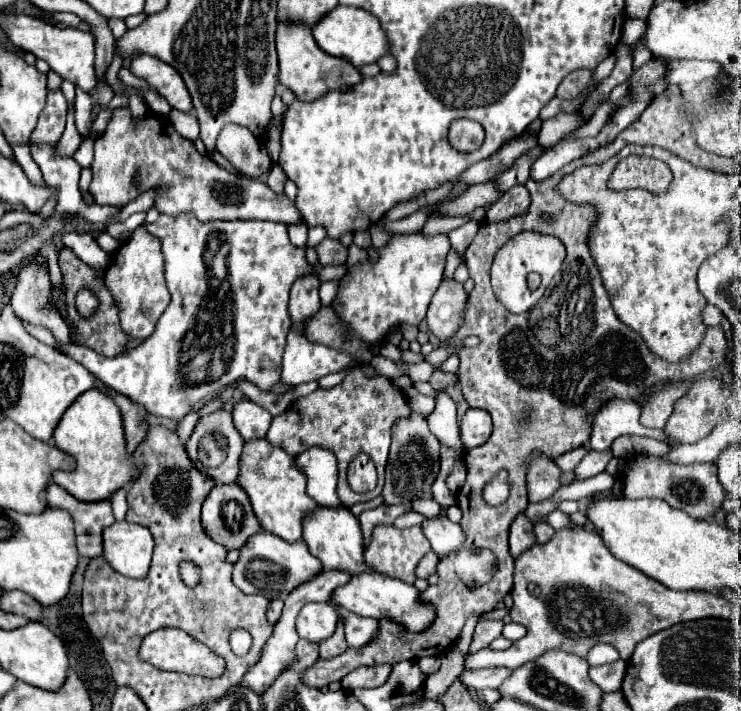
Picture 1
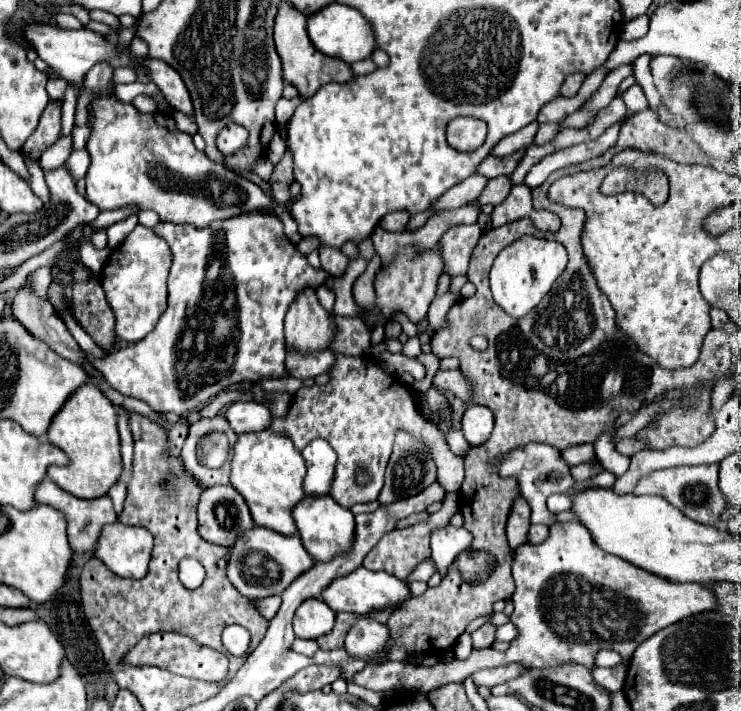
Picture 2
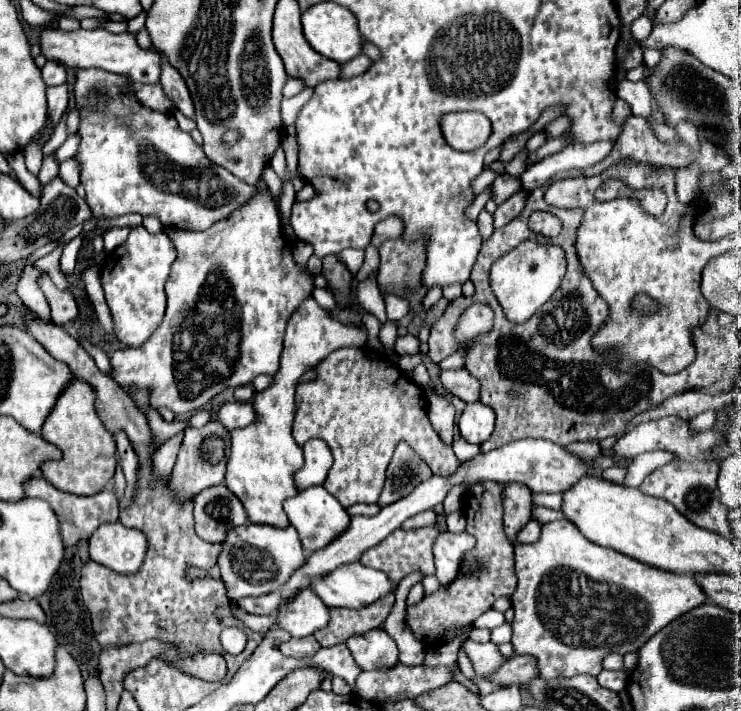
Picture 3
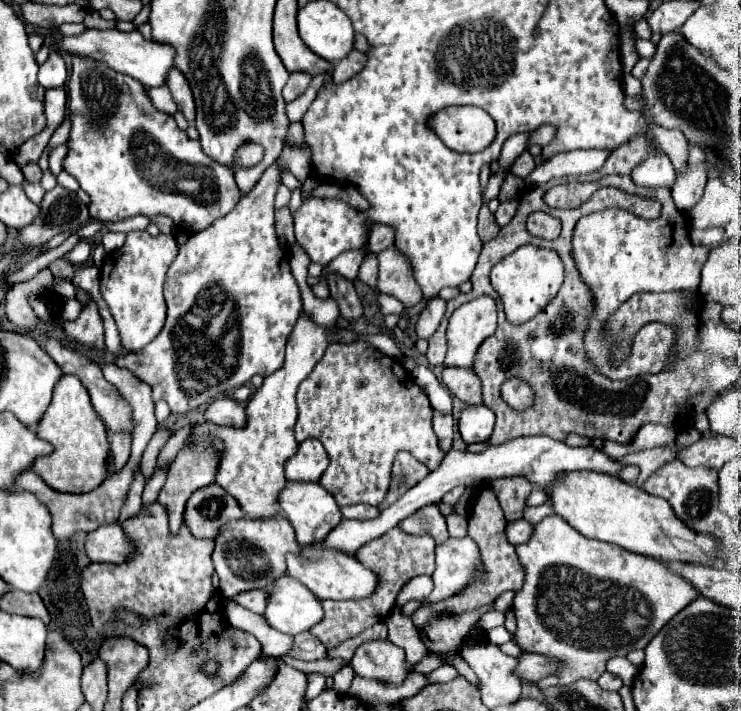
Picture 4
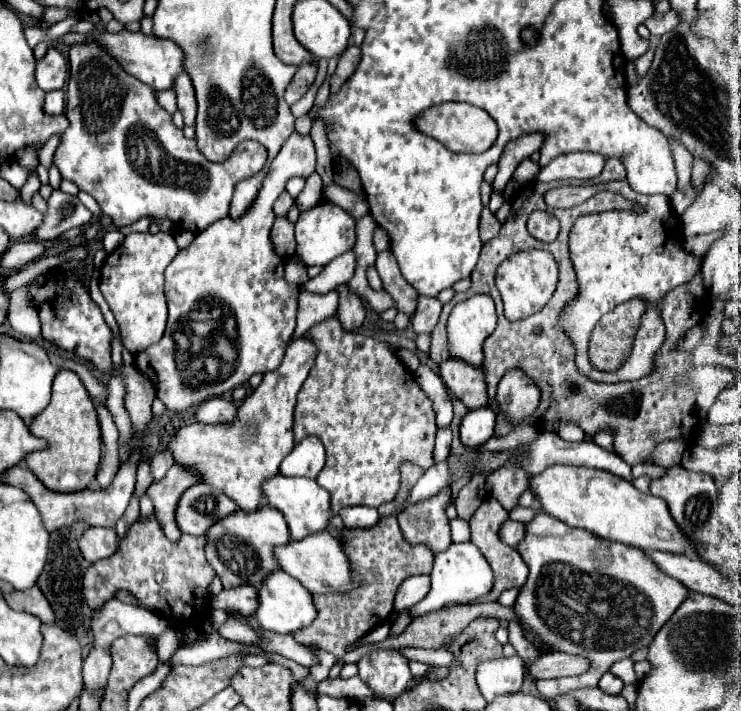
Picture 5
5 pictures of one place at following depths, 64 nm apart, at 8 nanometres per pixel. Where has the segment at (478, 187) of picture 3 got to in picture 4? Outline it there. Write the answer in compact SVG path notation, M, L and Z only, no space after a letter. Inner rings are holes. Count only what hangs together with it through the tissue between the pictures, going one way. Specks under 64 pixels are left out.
M531 132L515 134L503 145L498 159L499 169L497 173L508 169L515 159L527 148Z

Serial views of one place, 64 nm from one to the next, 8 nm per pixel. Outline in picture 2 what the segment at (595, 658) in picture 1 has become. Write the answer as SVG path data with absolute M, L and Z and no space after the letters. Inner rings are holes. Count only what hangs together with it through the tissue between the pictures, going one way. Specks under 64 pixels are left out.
M600 650L600 654L596 654L596 666L604 666L604 668L610 668L610 666L616 666L620 664L622 658L618 652L612 652L612 650Z

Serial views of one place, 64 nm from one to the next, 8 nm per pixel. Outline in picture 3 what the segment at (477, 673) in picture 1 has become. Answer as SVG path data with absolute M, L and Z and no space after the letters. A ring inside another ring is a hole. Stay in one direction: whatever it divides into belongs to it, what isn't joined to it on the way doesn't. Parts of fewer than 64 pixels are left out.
M516 656L502 664L496 672L488 674L486 680L494 684L526 684L532 676L538 676L536 664L532 664L532 656Z

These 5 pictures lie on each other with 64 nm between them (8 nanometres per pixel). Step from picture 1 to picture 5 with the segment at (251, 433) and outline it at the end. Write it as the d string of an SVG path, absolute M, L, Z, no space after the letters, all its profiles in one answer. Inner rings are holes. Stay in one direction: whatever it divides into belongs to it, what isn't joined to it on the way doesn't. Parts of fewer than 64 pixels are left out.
M218 396L218 398L206 400L198 406L196 418L198 418L198 422L206 422L206 424L232 422L236 418L236 410L238 410L238 406L232 400Z

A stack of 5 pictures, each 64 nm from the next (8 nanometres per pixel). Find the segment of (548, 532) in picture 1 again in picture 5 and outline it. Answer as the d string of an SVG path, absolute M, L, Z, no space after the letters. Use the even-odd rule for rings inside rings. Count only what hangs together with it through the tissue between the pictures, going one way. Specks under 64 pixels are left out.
M506 520L504 522L504 528L500 530L500 538L504 538L504 542L508 544L508 546L518 546L520 544L520 540L524 538L524 530L526 530L526 526L522 524L522 522L514 522L514 520Z

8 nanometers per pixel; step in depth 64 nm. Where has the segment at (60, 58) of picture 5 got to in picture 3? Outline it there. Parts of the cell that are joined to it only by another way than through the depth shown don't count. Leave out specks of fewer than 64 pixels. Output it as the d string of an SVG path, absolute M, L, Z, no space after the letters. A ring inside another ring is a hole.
M46 62L46 66L42 68L42 78L48 86L58 86L66 82L66 70L56 62Z

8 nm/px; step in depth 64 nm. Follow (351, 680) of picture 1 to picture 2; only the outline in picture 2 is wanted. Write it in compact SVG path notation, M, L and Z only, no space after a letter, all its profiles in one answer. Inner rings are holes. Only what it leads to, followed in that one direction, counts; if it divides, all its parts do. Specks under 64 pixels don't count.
M580 522L554 524L544 544L524 544L524 548L518 548L514 552L512 576L516 580L512 622L520 630L520 636L512 640L506 652L494 652L494 648L472 650L466 660L454 660L450 664L440 662L436 668L414 666L410 662L366 664L354 674L354 684L370 690L408 688L426 694L448 682L464 682L464 678L476 670L512 662L524 668L552 668L572 660L594 668L594 654L602 648L616 650L622 658L630 658L636 646L658 630L720 608L714 592L702 584L668 584L668 580L660 580L604 552Z

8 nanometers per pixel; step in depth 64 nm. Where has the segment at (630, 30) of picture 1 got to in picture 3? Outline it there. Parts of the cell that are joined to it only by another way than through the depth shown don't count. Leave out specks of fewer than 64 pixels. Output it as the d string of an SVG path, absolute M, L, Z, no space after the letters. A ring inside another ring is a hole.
M645 15L640 16L631 25L632 36L637 41L644 40L644 38L646 38L649 35L652 29L652 24L652 19Z

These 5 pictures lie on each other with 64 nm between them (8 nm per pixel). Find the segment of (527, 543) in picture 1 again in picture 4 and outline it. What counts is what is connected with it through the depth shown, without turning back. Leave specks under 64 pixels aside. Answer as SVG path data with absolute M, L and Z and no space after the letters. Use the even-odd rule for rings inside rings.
M520 476L494 480L490 484L492 484L492 488L498 496L498 502L504 510L506 524L522 520L522 512L526 508L526 498L532 492L532 484L528 484L528 480L524 480Z

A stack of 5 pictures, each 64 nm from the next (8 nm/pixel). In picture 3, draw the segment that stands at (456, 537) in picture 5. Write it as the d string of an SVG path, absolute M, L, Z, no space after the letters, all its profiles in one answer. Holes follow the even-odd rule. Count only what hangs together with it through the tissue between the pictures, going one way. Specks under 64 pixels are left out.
M454 512L448 516L448 530L454 530L454 532L462 532L466 528L466 520L464 520L464 514L462 512Z

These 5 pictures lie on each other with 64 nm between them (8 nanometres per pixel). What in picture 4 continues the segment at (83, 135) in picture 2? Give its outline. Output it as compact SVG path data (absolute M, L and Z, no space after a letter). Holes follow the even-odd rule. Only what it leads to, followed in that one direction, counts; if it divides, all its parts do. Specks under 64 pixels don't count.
M64 143L63 145L57 147L50 154L48 161L49 168L55 177L57 177L58 174L62 171L62 160L68 153L68 147L66 144L67 143Z

